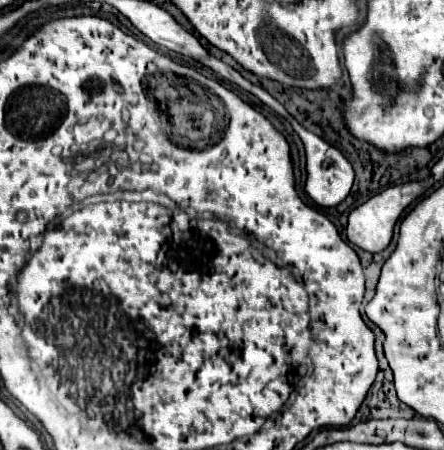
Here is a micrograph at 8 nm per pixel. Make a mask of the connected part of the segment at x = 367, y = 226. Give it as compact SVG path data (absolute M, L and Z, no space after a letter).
M421 183L395 185L395 187L385 189L385 191L379 193L379 195L371 197L371 199L365 201L363 205L359 205L357 209L353 209L353 211L349 213L349 223L347 223L347 229L345 229L347 239L349 239L353 245L357 245L357 247L361 247L361 249L365 249L365 251L369 251L369 253L379 253L379 251L383 251L383 249L391 243L393 227L395 227L397 219L401 217L401 213L403 213L417 197L421 197L421 193L423 193L421 189L425 191L425 185L421 185Z

